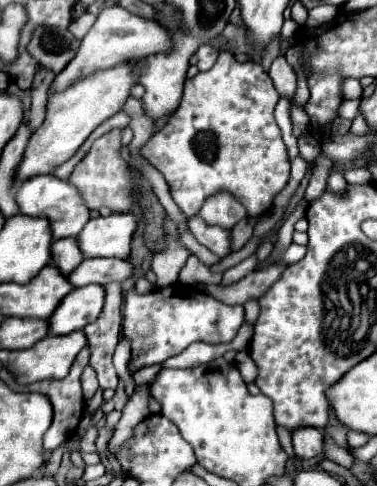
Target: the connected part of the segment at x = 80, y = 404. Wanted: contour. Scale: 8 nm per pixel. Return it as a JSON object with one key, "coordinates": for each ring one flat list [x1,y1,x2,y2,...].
{"coordinates":[[81,349,77,359,73,361,71,373,61,379,61,381,39,381,39,383,31,383,25,391,39,391,45,397,49,397,51,405,53,405,53,423,45,435,45,449,53,451,59,445,63,445,77,429,81,415,83,415,83,407,85,407,85,399,81,393,81,383,79,377,83,373,87,365,87,349]]}

